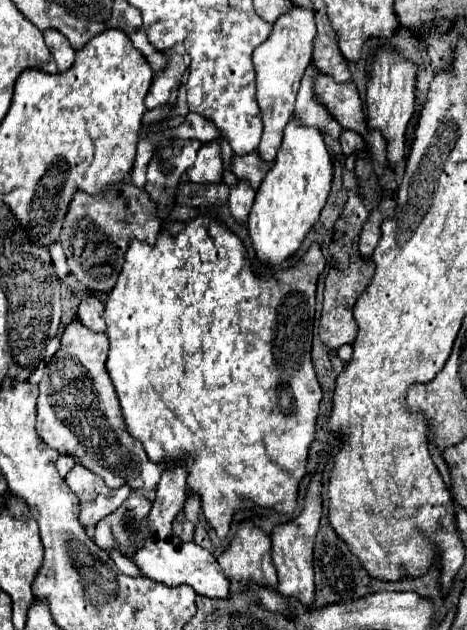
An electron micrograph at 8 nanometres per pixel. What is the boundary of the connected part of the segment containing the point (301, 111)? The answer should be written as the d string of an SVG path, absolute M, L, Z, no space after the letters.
M311 60L309 68L305 70L305 76L301 80L301 90L297 96L297 106L295 106L295 120L303 126L315 126L319 128L323 134L331 136L333 140L339 140L339 134L343 132L343 128L339 126L337 120L333 120L329 116L329 112L319 106L313 98L313 78L315 72L319 72L319 68L315 66L315 62Z

